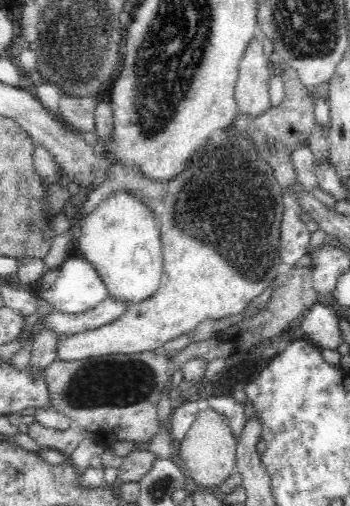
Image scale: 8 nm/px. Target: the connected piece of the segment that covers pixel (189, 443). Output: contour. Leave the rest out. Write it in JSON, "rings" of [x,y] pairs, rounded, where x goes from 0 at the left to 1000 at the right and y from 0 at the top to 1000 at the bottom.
{"rings":[[[606,804],[566,816],[509,883],[526,929],[537,933],[540,945],[554,949],[560,960],[577,966],[629,962],[674,935],[677,866],[657,846],[651,826]]]}

